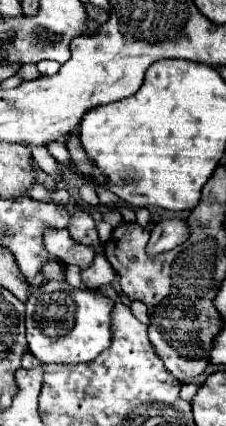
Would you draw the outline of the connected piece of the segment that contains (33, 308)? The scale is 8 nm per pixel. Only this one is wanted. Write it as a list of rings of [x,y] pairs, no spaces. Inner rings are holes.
[[[48,281],[40,287],[40,291],[42,293],[36,295],[34,289],[26,303],[26,339],[30,345],[30,353],[40,363],[88,363],[96,359],[106,347],[110,347],[110,299],[96,295],[96,291],[72,289],[66,281]]]

